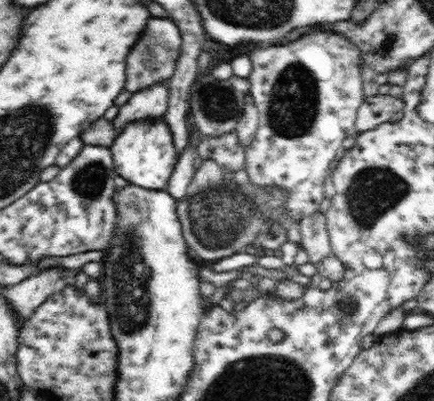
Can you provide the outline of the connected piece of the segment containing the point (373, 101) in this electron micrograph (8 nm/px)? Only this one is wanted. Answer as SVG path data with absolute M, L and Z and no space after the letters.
M379 94L367 97L363 105L357 108L356 128L358 133L374 130L381 124L387 123L394 114L402 112L404 106L405 102L402 98Z

